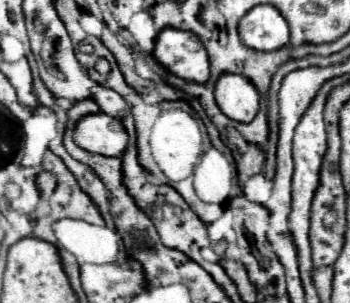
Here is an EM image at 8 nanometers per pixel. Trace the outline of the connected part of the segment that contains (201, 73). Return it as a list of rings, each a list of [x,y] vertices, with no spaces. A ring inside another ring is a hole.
[[[164,27],[156,37],[154,57],[182,79],[196,83],[208,81],[208,53],[192,31]]]

